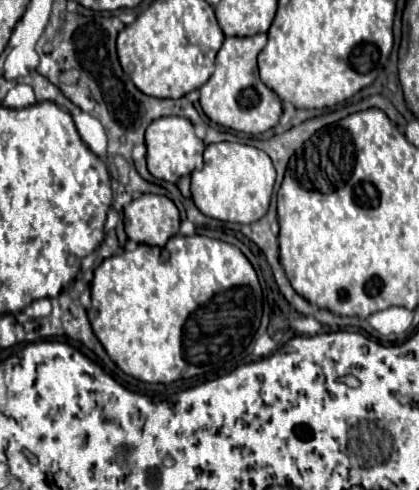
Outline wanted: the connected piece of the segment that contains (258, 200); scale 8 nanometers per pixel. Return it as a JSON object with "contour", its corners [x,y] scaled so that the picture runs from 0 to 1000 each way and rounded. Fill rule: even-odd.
{"contour":[[[523,290],[489,302],[489,339],[456,355],[456,400],[489,441],[532,453],[599,457],[637,437],[652,376],[656,343],[628,306],[570,290]]]}

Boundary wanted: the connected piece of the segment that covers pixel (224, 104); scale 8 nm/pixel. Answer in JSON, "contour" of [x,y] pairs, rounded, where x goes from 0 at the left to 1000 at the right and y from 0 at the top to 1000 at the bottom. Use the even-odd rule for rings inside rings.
{"contour":[[[637,69],[537,78],[527,102],[518,106],[513,147],[475,184],[480,220],[504,249],[589,273],[623,273],[661,257],[675,233],[675,212],[666,196],[656,196],[656,188],[647,188],[618,163],[618,143],[613,143],[613,114],[632,98],[632,90],[637,90]]]}

